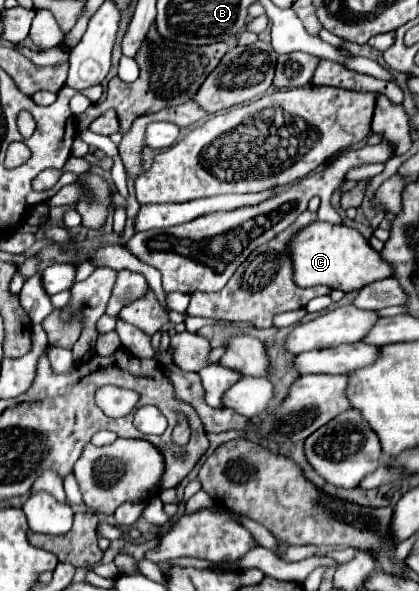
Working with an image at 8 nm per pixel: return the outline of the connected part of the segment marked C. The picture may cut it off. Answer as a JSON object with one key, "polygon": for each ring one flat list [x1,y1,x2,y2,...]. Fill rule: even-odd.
{"polygon":[[314,222,292,240,292,258,294,258,294,282,298,286,318,286,326,284,330,288,338,288,342,292,358,292,364,286,390,278,394,274,394,266,376,252,370,242,348,226,334,226,328,222]]}

